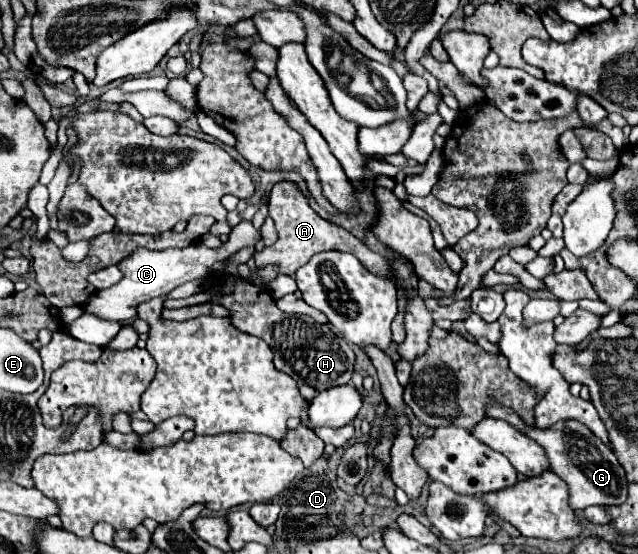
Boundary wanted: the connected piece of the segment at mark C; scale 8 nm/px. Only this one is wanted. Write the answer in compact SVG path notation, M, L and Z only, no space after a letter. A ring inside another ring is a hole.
M242 219L238 225L232 227L228 241L222 243L218 249L208 249L202 243L188 245L186 249L166 249L166 251L150 251L146 247L136 247L128 257L124 257L118 263L118 269L122 271L124 277L118 283L114 283L112 287L92 293L84 305L84 311L96 315L98 319L126 323L138 315L138 305L142 301L148 301L154 297L166 297L172 289L176 289L188 281L204 279L210 273L214 263L232 257L242 247L254 247L260 239L262 239L260 231L254 227L254 223Z

